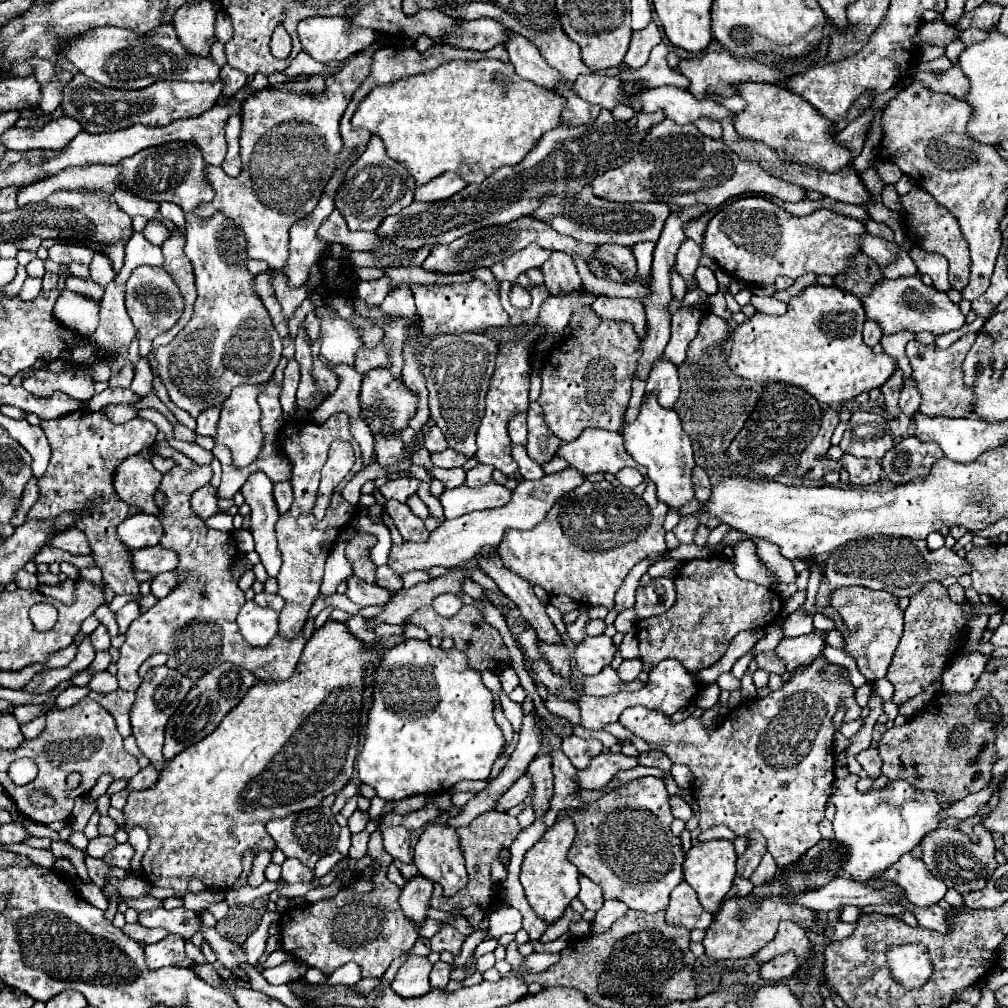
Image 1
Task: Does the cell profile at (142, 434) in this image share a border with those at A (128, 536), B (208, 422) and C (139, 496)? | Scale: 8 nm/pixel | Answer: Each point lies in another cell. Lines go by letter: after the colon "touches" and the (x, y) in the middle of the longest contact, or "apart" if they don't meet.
A: touches (118, 533)
B: apart
C: touches (114, 488)

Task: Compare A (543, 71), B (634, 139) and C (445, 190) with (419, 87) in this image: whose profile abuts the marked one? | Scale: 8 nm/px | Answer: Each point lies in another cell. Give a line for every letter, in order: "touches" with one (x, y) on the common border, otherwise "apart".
A: touches (528, 79)
B: touches (519, 160)
C: touches (445, 172)

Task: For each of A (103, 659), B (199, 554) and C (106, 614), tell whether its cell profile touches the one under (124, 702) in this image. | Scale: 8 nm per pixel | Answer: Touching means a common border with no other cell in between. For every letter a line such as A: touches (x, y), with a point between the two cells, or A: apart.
A: apart
B: touches (126, 690)
C: apart

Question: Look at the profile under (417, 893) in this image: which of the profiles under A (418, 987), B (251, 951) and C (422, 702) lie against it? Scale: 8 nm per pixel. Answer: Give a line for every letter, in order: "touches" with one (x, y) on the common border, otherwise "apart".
A: apart
B: apart
C: apart

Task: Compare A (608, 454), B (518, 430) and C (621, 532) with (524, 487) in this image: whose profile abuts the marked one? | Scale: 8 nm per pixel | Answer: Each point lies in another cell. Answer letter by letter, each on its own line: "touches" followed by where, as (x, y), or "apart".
A: touches (577, 469)
B: apart
C: touches (545, 516)

